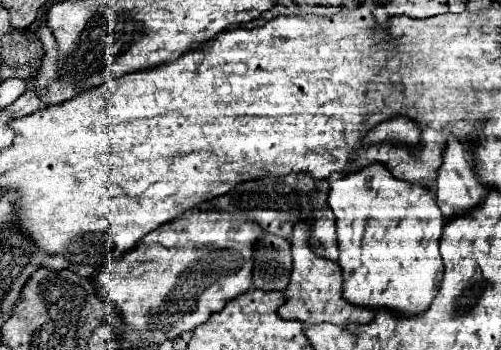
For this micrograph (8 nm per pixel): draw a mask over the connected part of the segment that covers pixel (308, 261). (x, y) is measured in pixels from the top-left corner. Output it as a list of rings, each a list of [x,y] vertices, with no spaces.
[[[300,220],[292,228],[292,258],[294,258],[294,268],[290,274],[290,284],[284,292],[286,302],[278,308],[278,314],[286,320],[302,320],[306,324],[312,322],[332,322],[332,324],[350,324],[350,322],[370,322],[374,318],[374,310],[368,306],[356,306],[350,304],[342,296],[342,268],[338,262],[332,262],[328,258],[322,258],[314,252],[314,246],[310,244],[310,220]]]

